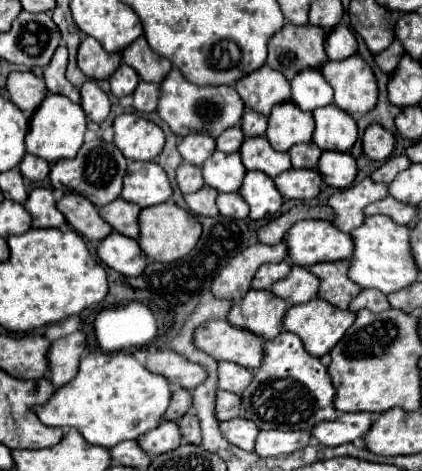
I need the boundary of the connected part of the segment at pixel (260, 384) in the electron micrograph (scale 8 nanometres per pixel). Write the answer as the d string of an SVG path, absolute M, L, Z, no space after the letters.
M284 331L262 345L262 365L258 367L252 383L240 393L242 417L254 421L260 431L308 431L314 425L332 421L340 415L332 403L334 393L332 379L328 377L328 371L320 359L304 353L300 339Z

